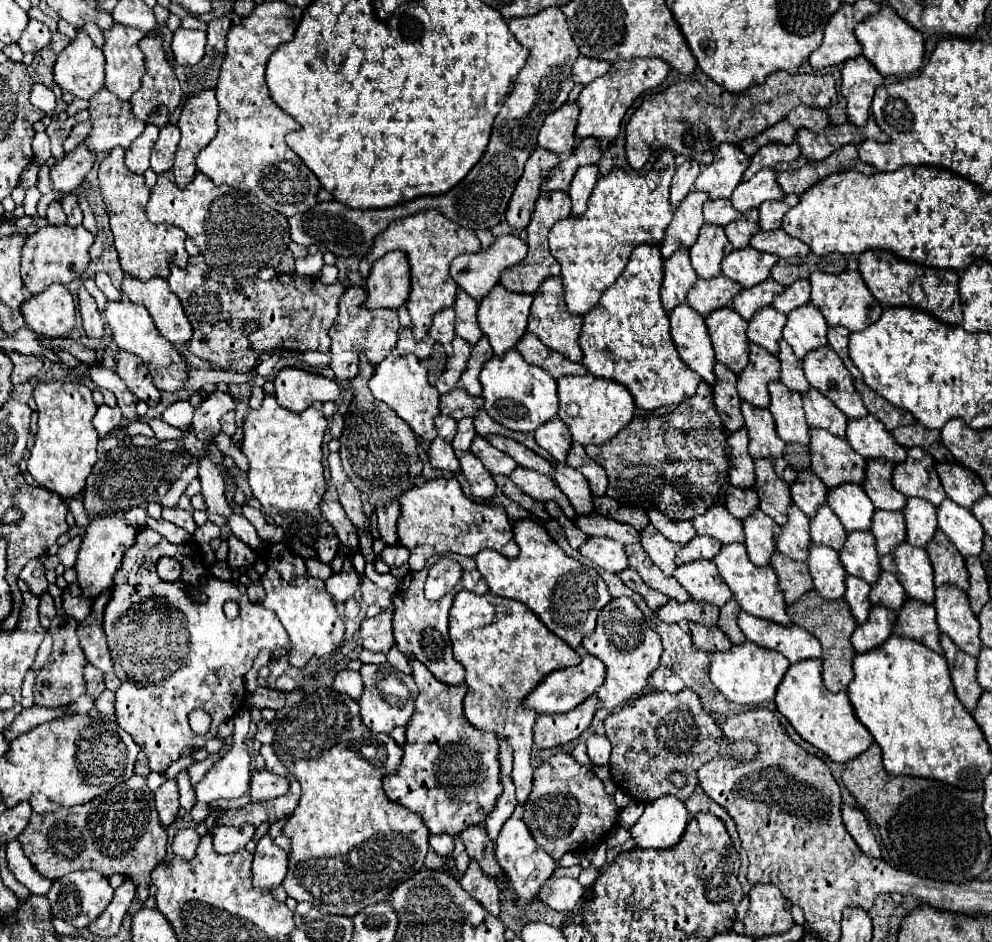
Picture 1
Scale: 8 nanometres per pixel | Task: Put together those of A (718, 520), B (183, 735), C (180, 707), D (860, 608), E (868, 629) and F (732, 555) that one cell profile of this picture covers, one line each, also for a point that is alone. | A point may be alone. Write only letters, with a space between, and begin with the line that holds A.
A
B C
D
E
F

